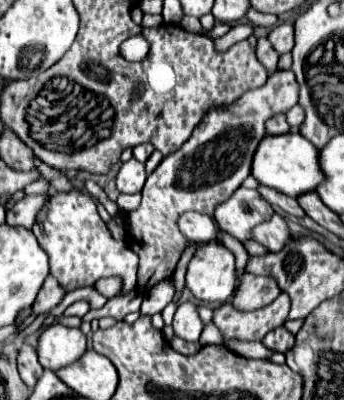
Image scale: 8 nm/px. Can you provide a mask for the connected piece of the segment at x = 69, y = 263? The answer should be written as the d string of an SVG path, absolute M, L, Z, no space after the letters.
M72 188L70 192L54 194L44 210L38 214L36 230L32 232L38 238L38 244L48 254L50 274L60 282L64 290L76 290L84 286L92 286L98 278L116 276L122 280L120 296L132 292L136 288L136 268L138 256L128 250L124 242L116 242L106 222L100 218L96 210L96 202L84 190Z

